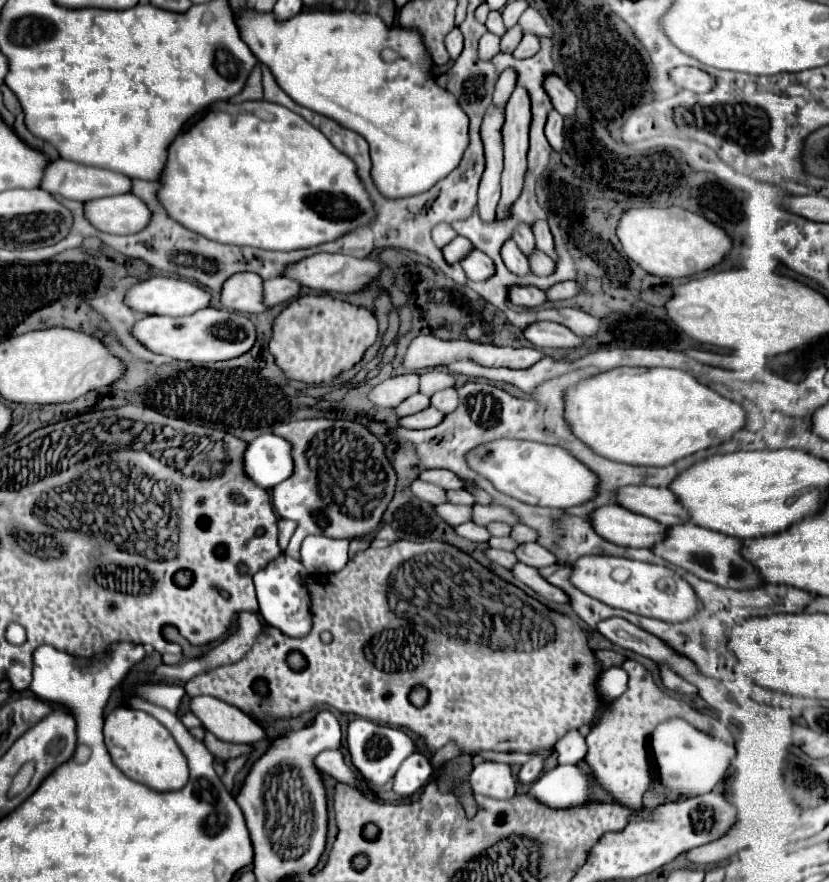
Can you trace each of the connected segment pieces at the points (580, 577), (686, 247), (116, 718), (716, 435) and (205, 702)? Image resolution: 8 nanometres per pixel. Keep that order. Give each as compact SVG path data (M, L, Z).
M581 556L575 564L571 564L571 568L571 584L583 594L593 596L595 600L611 608L621 608L639 616L659 618L665 622L687 620L697 610L697 596L693 588L665 566L615 556Z
M677 206L629 208L621 214L615 230L629 260L653 276L683 278L713 268L731 250L729 236L715 224L699 224L699 216Z
M121 706L105 718L103 734L105 734L105 746L113 758L113 764L127 778L157 792L181 790L189 782L187 758L183 756L173 736L161 726L161 722L155 716L143 710Z
M619 366L569 386L565 390L563 420L569 424L577 440L607 460L641 466L667 466L697 450L729 440L743 426L745 412L739 404L721 398L711 388L699 384L689 372L673 368Z
M197 696L191 700L191 712L203 722L205 730L223 742L255 744L267 738L265 730L253 718L223 700Z

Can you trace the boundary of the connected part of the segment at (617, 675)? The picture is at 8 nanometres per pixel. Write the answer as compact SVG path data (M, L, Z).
M607 668L597 678L597 694L601 702L611 704L627 690L627 676L621 668Z

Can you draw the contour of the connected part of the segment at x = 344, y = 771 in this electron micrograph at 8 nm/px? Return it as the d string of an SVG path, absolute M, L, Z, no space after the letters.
M340 750L323 751L314 759L314 763L322 773L332 776L337 781L359 788L361 791L367 790L367 786L358 781L346 765Z

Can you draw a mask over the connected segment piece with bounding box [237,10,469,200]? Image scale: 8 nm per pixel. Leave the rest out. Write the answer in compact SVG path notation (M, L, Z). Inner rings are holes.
M245 10L237 26L241 28L243 42L261 64L265 62L265 66L271 68L277 84L293 100L297 100L297 104L353 128L353 132L359 132L369 142L371 178L385 198L395 200L427 192L453 168L457 168L457 160L461 160L461 152L465 150L465 144L469 144L469 120L465 112L461 112L457 100L433 82L429 72L431 56L425 52L417 32L387 28L377 16L371 14L331 10L299 12L287 22L277 22L273 14ZM383 48L393 48L399 52L399 58L391 64L383 62L379 56Z

